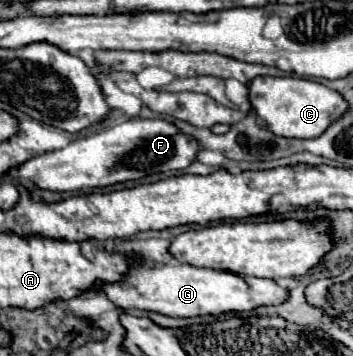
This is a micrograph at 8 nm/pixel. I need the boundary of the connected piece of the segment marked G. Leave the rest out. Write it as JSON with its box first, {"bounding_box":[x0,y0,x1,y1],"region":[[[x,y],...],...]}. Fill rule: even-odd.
{"bounding_box":[103,265,289,317],"region":[[[141,265],[131,267],[121,283],[109,283],[103,287],[109,301],[121,309],[155,311],[167,317],[205,317],[225,313],[245,313],[261,305],[281,305],[289,297],[289,289],[277,285],[273,279],[241,277],[229,271],[197,269],[193,265]]]}

